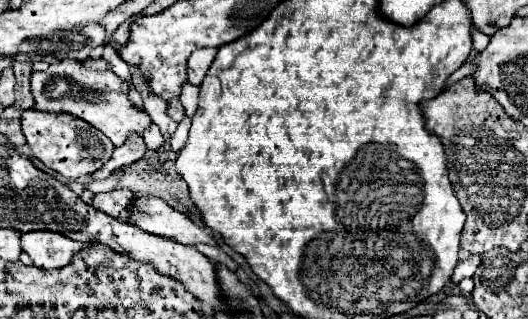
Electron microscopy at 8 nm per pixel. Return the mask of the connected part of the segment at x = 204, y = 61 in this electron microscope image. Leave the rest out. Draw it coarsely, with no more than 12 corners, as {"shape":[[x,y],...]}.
{"shape":[[199,47],[187,61],[189,83],[199,85],[217,49]]}

